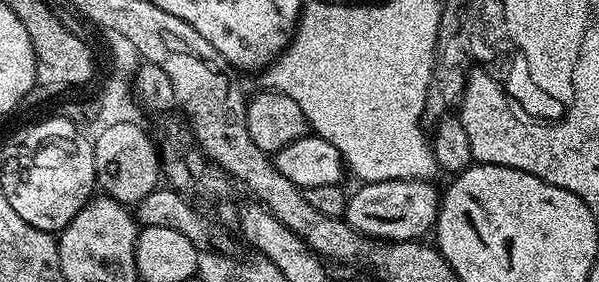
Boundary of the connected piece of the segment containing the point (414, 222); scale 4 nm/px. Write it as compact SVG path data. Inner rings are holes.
M430 179L360 183L359 189L355 193L352 191L347 198L347 225L380 242L418 241L434 229L439 213L441 192L431 183Z

